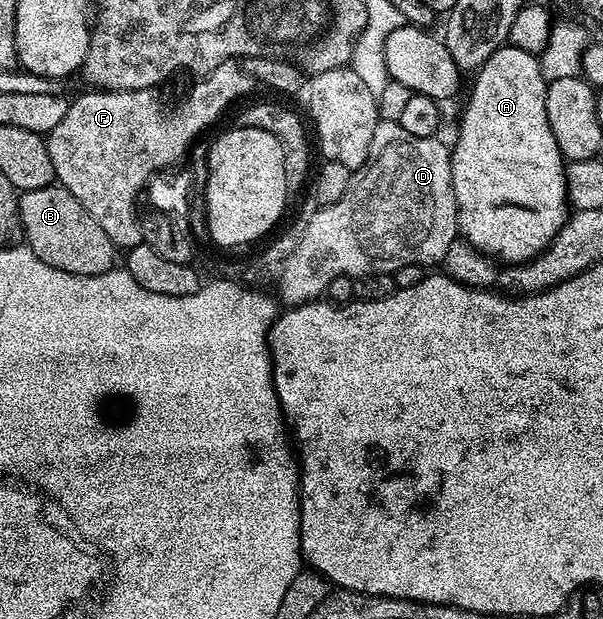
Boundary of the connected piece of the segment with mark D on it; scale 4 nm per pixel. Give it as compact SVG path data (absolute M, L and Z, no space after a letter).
M383 120L378 122L377 127L374 128L369 155L366 156L364 165L352 171L352 179L342 196L342 200L338 200L329 206L313 209L312 219L308 222L308 231L304 235L301 233L297 237L294 252L284 261L284 267L278 279L278 287L280 286L281 299L279 298L279 301L281 303L284 301L283 305L285 307L301 306L303 302L319 299L327 291L330 280L334 280L343 274L347 274L351 279L366 277L372 274L392 274L402 268L403 265L424 266L425 264L429 264L428 262L439 263L444 259L446 252L450 248L450 244L457 241L458 227L456 224L456 201L454 200L454 188L452 187L452 156L450 146L447 141L445 143L440 141L439 137L410 136L410 132L406 132L406 128L402 128L399 122L385 122Z

